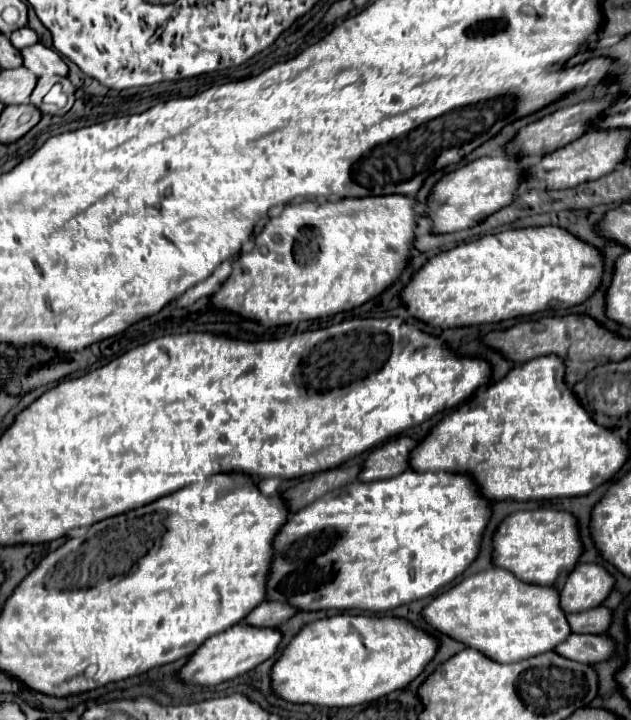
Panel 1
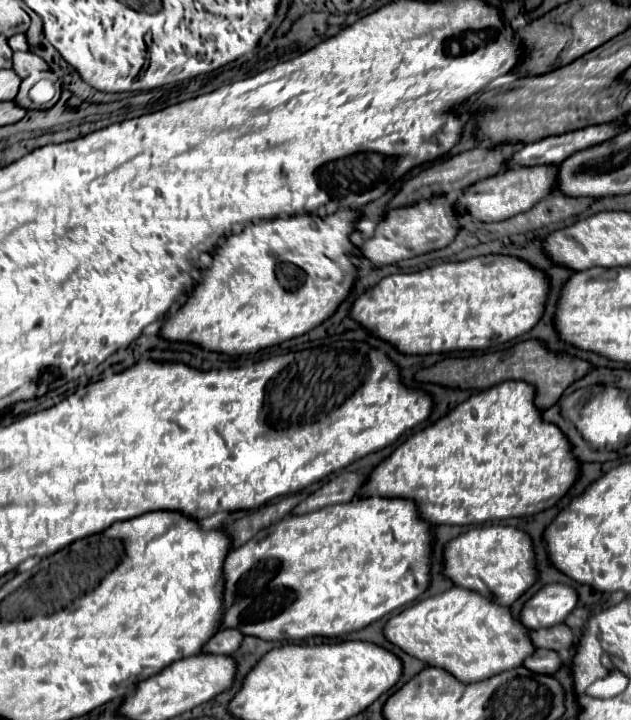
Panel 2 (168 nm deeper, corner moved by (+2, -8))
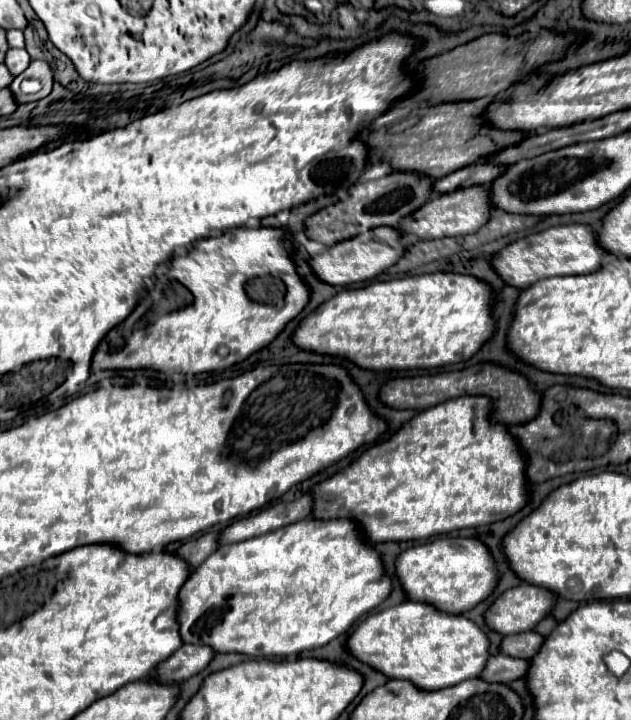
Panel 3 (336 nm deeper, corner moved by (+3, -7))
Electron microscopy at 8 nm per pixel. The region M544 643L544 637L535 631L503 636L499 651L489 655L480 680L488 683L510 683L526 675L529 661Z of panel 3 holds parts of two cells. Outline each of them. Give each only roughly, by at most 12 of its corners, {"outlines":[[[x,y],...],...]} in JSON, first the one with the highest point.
{"outlines":[[[535,631],[503,636],[499,651],[529,660],[544,643]],[[489,655],[480,680],[510,683],[526,675],[529,660]]]}

